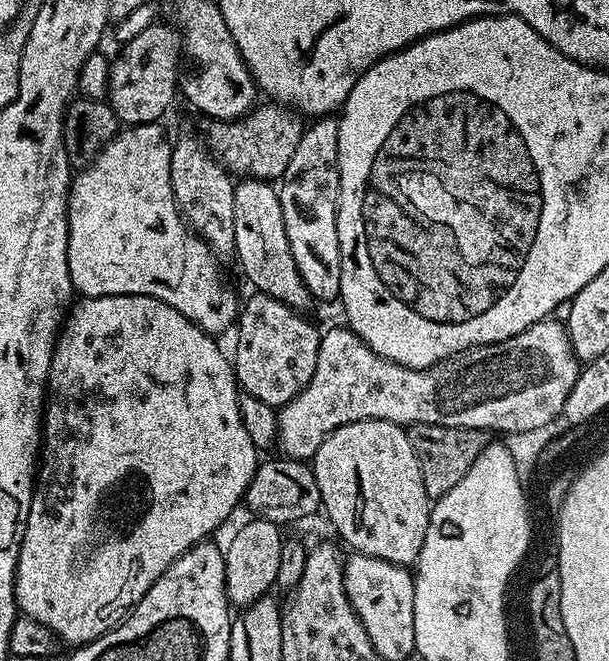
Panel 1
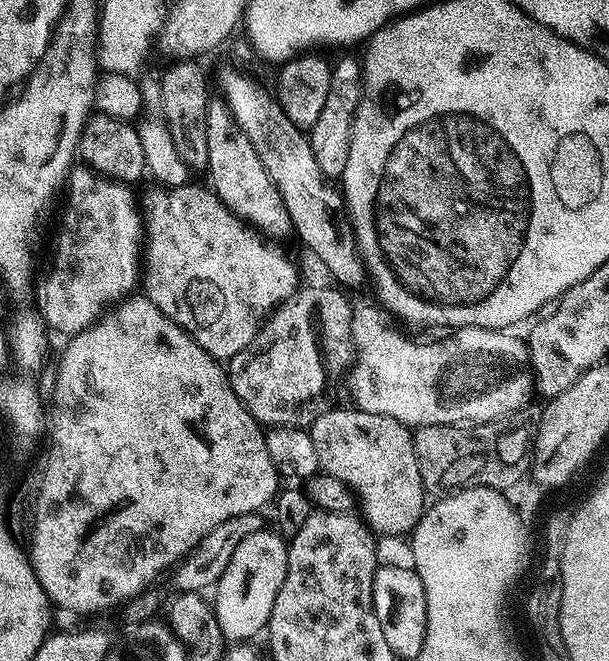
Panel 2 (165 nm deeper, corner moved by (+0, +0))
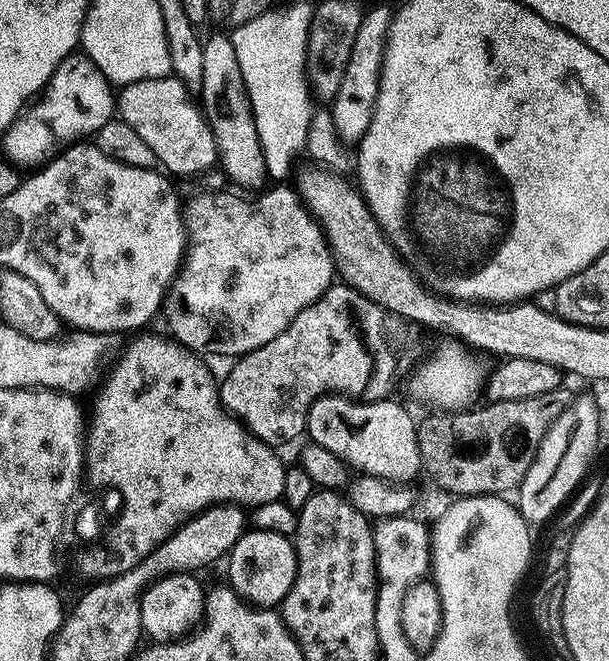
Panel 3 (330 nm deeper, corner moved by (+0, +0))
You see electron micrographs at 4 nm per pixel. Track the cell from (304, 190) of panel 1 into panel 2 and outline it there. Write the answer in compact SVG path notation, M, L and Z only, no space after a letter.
M344 56L332 64L330 74L330 91L322 111L318 114L318 122L307 129L306 135L314 150L314 158L318 162L318 170L328 182L336 182L343 177L346 170L346 158L350 158L350 142L352 141L352 120L356 117L360 95L364 89L362 64L359 59Z

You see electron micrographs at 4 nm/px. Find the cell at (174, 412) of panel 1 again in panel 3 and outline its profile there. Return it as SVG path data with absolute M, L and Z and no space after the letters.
M142 336L134 341L128 349L119 353L118 359L111 365L106 379L103 381L104 390L100 394L96 405L92 408L92 425L87 425L86 434L91 439L89 444L89 455L91 456L93 467L100 467L100 452L122 452L124 454L124 468L132 470L132 546L126 544L122 546L122 532L115 534L110 541L110 547L116 552L124 554L124 561L127 565L135 569L139 565L139 560L144 560L149 555L155 553L156 547L164 541L165 538L172 535L174 529L185 518L209 507L219 505L221 502L231 502L241 506L255 506L274 502L281 499L284 494L284 471L286 464L276 457L277 449L271 444L266 444L252 435L251 431L239 419L230 415L222 407L218 395L217 381L212 381L212 376L206 369L200 365L201 357L195 352L188 351L183 345L175 342L173 339L162 340L158 336Z

